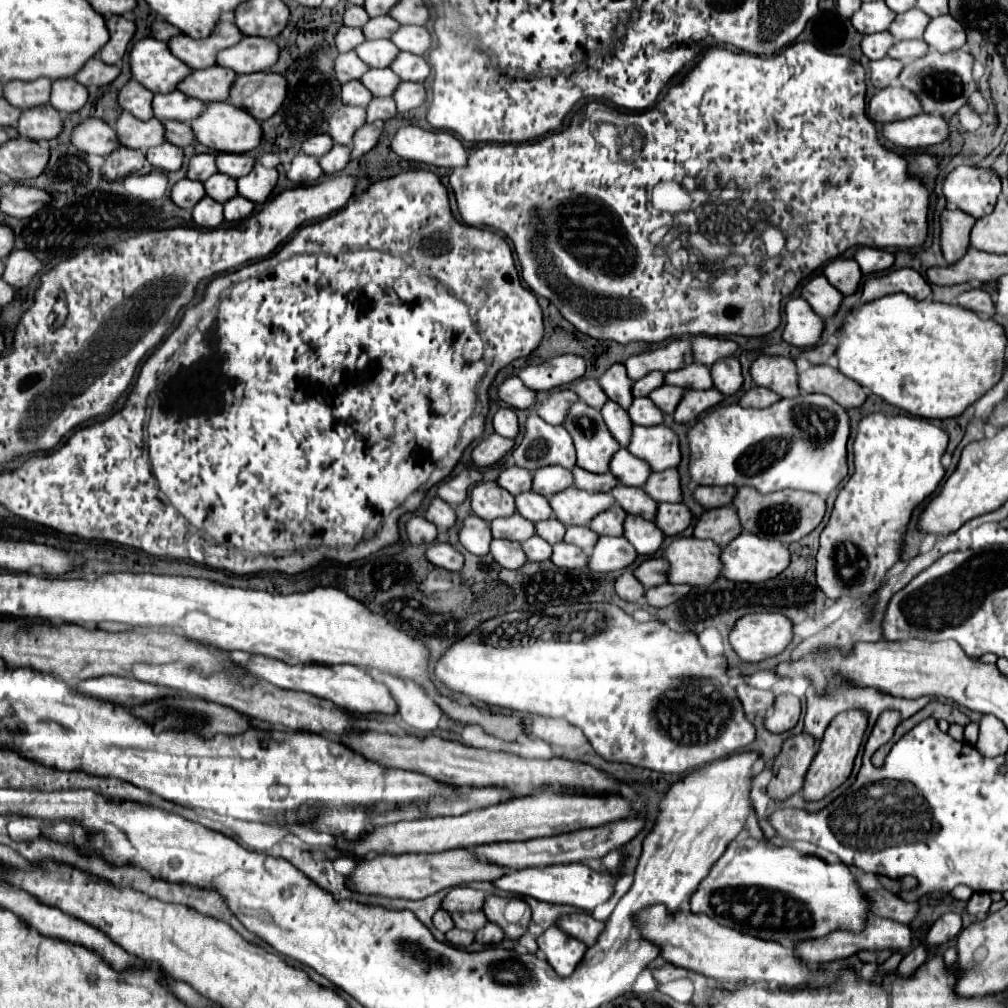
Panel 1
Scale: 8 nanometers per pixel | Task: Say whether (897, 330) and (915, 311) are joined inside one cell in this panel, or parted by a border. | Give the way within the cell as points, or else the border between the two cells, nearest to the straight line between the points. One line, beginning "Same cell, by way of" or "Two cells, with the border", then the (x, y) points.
Same cell, by way of (907, 321)

